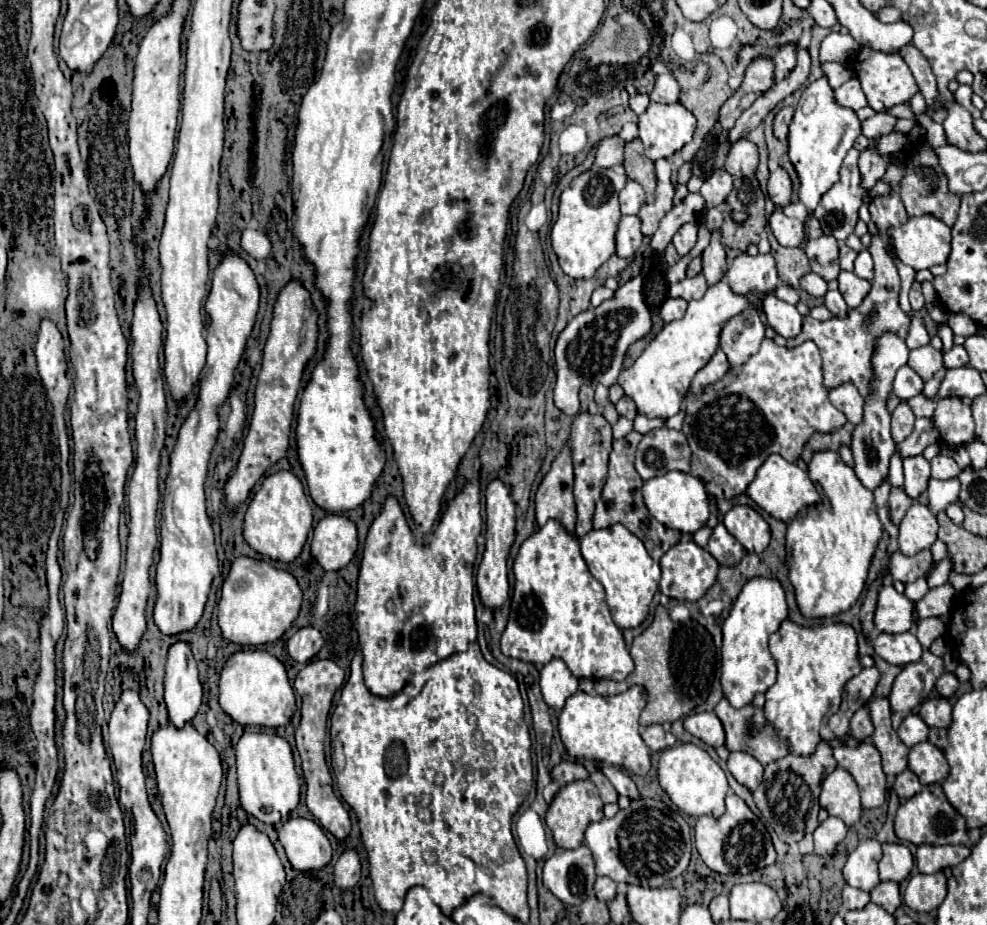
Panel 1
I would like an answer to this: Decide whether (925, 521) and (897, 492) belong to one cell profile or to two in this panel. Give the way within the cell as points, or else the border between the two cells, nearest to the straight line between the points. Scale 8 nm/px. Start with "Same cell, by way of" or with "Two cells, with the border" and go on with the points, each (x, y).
Two cells, with the border (899, 526), (900, 521), (902, 521), (904, 515), (906, 514), (906, 511), (908, 511), (908, 509), (912, 506), (913, 500)

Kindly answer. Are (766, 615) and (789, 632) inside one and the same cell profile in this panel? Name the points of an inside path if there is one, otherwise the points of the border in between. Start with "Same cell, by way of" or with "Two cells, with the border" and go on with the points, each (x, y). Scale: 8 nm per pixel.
Two cells, with the border (765, 694), (777, 679), (777, 667), (769, 650), (769, 638), (770, 635), (773, 635), (780, 629), (780, 625), (788, 618)

